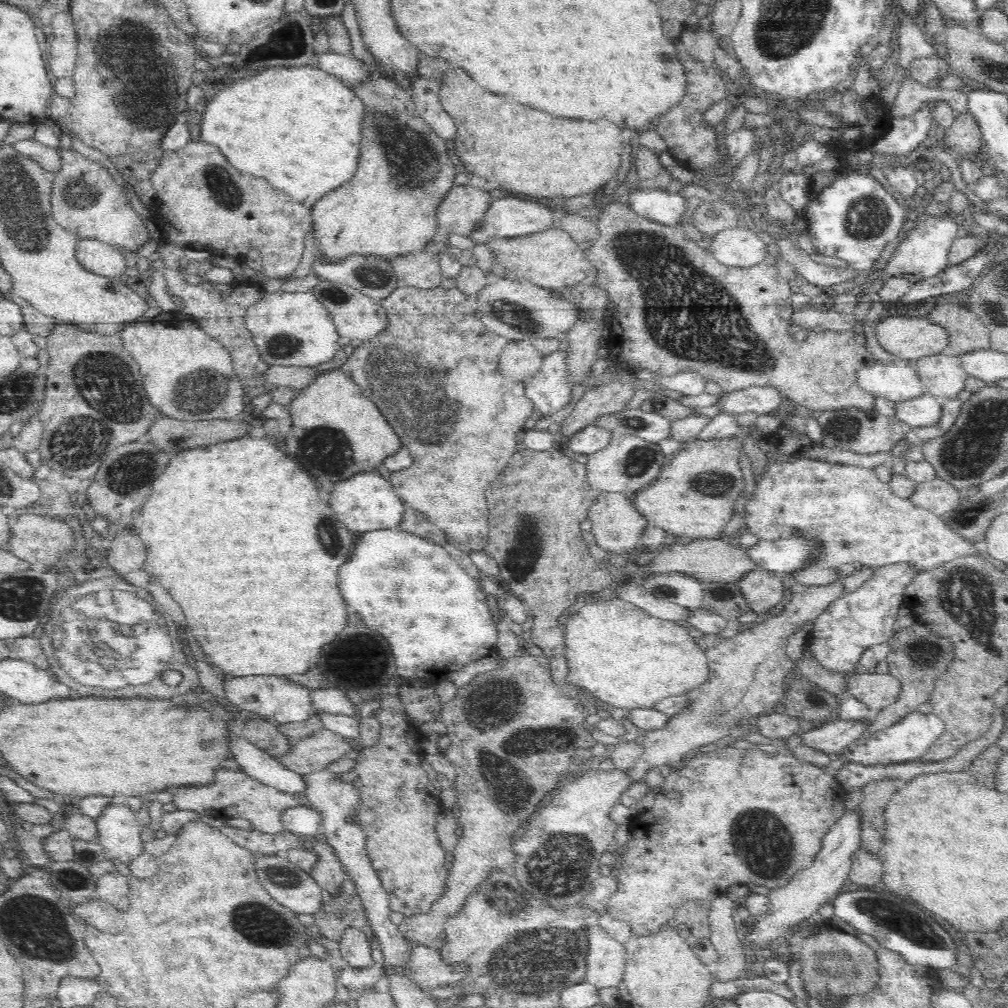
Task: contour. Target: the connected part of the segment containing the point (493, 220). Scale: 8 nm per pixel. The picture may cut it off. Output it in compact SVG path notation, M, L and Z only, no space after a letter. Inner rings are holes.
M508 196L500 198L490 203L486 209L486 214L482 217L480 224L469 234L469 237L478 244L486 244L492 239L514 238L516 236L529 235L535 232L542 232L552 227L557 227L552 219L553 212L556 209L553 205L542 205L536 203L532 198L524 196Z

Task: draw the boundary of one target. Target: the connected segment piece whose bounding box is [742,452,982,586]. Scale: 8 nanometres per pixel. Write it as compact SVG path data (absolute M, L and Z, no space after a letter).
M802 452L801 457L799 457L798 460L794 460L794 462L775 462L775 460L770 459L768 470L766 470L764 474L755 477L756 484L752 492L752 497L745 502L743 519L745 523L742 526L742 530L749 531L753 535L756 535L758 539L766 541L778 541L800 535L800 537L806 536L808 539L818 539L820 543L824 543L820 551L815 554L815 557L805 567L792 573L792 576L794 576L798 584L804 584L806 586L826 586L826 584L832 584L832 582L840 582L843 578L836 573L836 566L846 563L854 563L858 567L862 565L867 567L883 567L889 564L906 563L916 569L925 571L934 568L934 566L938 566L938 564L957 559L960 556L980 556L978 552L982 552L982 550L972 548L968 540L965 540L962 536L950 530L950 527L941 517L924 510L922 507L916 506L913 502L910 502L909 498L903 499L902 497L896 496L889 487L889 484L881 482L873 470L860 468L858 466L848 466L848 464L830 464L830 462L822 462L822 460L813 460L808 452L806 454Z

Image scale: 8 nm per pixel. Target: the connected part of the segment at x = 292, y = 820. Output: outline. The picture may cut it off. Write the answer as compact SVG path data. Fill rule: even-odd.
M305 802L294 808L283 808L278 815L288 832L312 837L319 835L321 816L318 811L311 809L311 806L308 806Z

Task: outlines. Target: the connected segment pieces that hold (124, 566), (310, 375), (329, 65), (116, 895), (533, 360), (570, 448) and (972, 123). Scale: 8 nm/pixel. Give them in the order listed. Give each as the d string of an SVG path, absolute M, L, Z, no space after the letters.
M134 530L118 531L118 538L112 540L112 554L108 556L110 566L126 576L129 572L146 568L146 546Z
M271 366L263 374L265 382L272 386L287 386L290 389L301 390L314 382L320 374L312 369L314 366Z
M326 52L319 56L316 66L337 76L346 86L352 86L369 77L369 71L364 69L364 63L360 59L356 59L352 54Z
M117 871L100 876L96 882L94 898L107 901L126 914L129 908L129 880L130 877L121 876Z
M510 342L500 356L500 370L522 382L540 368L540 362L542 356L528 342Z
M588 425L579 432L573 434L569 439L564 440L562 448L572 454L594 454L598 450L602 450L610 441L612 441L612 433L604 431L600 427Z
M968 112L956 114L952 126L945 129L944 147L957 157L984 149L983 136L976 119Z

